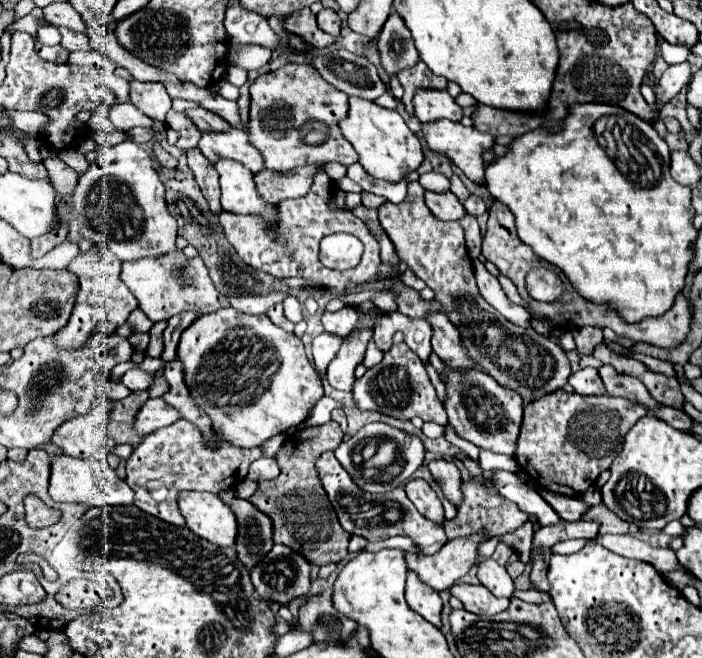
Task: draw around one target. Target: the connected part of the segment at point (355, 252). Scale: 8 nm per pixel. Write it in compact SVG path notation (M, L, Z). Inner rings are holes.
M329 234L321 240L319 260L331 270L349 270L361 262L363 244L353 234Z

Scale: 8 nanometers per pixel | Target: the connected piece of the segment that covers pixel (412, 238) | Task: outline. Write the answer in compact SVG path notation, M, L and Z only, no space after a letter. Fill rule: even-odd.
M409 182L409 194L401 204L383 202L379 206L379 222L395 244L397 256L435 292L435 300L443 304L449 320L457 330L461 330L469 356L483 372L495 378L501 386L521 394L521 398L537 400L563 388L571 374L565 350L549 336L541 336L531 328L513 326L481 298L473 276L473 260L465 246L463 228L459 222L437 222L423 202L423 192L425 190L419 182Z

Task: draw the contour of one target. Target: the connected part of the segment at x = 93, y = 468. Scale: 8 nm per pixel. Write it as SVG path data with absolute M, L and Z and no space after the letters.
M53 452L51 454L51 476L49 476L49 496L55 502L79 502L85 506L127 506L133 504L133 490L129 490L127 482L117 478L115 470L107 466L107 462L97 460L81 460L67 454Z

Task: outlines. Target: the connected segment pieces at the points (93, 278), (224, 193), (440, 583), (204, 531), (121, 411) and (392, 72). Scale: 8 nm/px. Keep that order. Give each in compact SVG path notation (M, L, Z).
M93 244L91 250L79 252L79 256L71 260L67 270L77 274L79 284L81 284L81 290L77 294L77 302L87 302L91 306L101 308L107 314L107 318L113 320L117 326L123 324L129 318L129 314L139 306L137 298L131 294L131 290L125 286L125 282L119 276L121 260L115 258L115 254L107 246Z
M221 160L215 164L221 176L221 208L231 214L261 216L263 222L273 228L277 224L277 204L265 202L259 194L253 172L245 170L239 162Z
M455 538L433 556L417 556L405 552L407 566L417 578L433 590L449 590L475 564L477 546L487 538Z
M181 492L181 514L189 530L221 547L229 547L237 538L237 518L217 494L211 492Z
M131 392L131 396L127 396L125 400L115 402L109 414L109 434L115 438L117 444L129 444L135 448L143 440L143 436L133 430L133 420L147 400L147 392Z
M391 12L391 16L387 18L377 38L377 46L379 60L387 76L397 76L399 72L413 68L419 62L419 54L409 34L409 28L397 12Z

